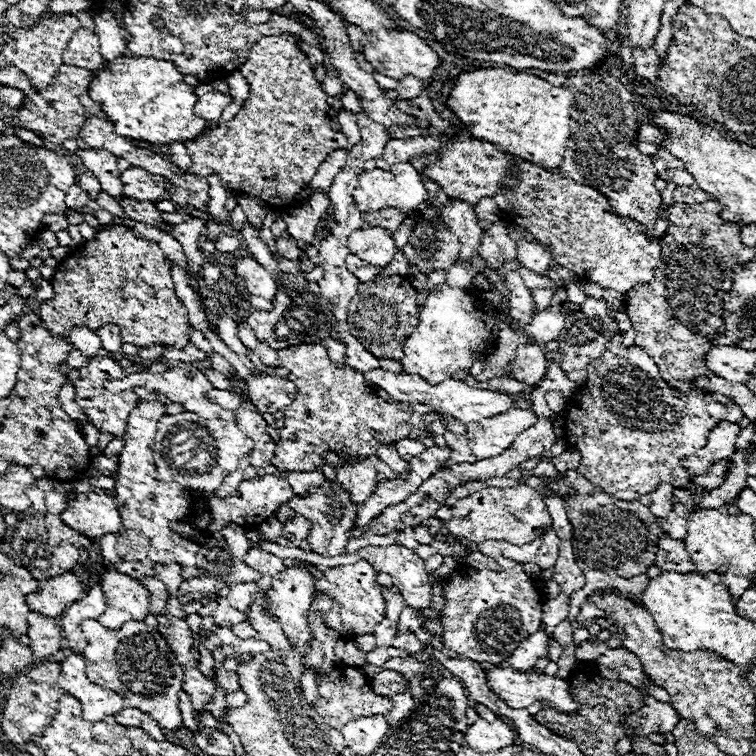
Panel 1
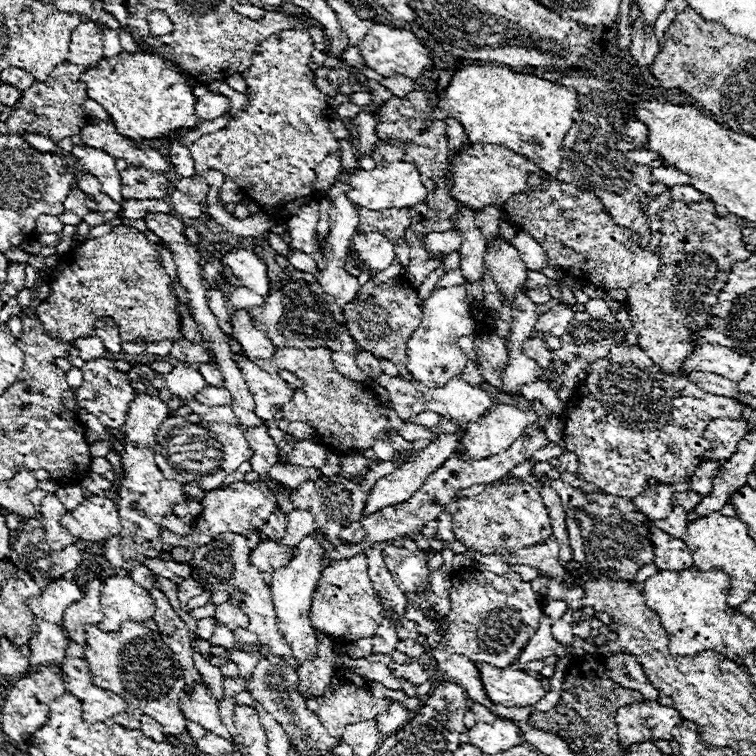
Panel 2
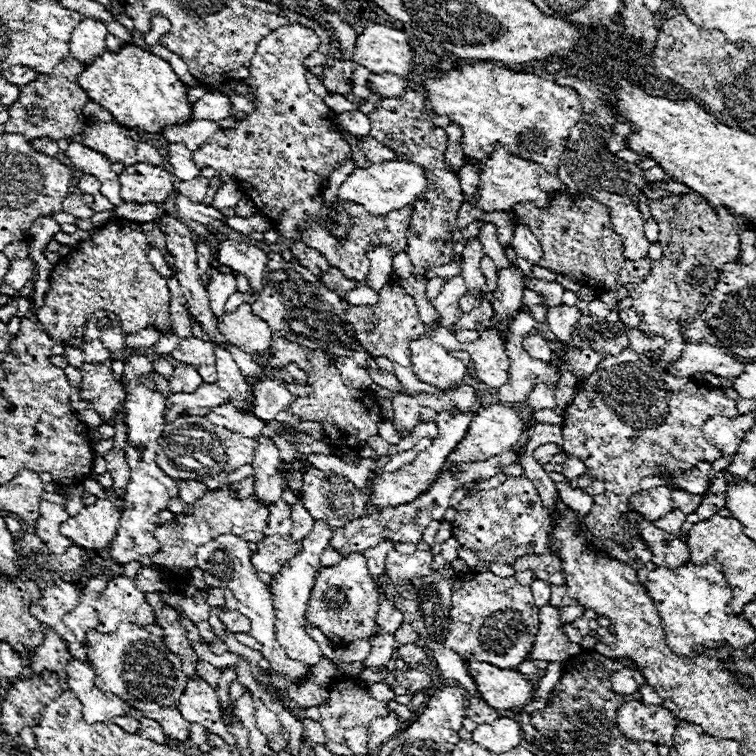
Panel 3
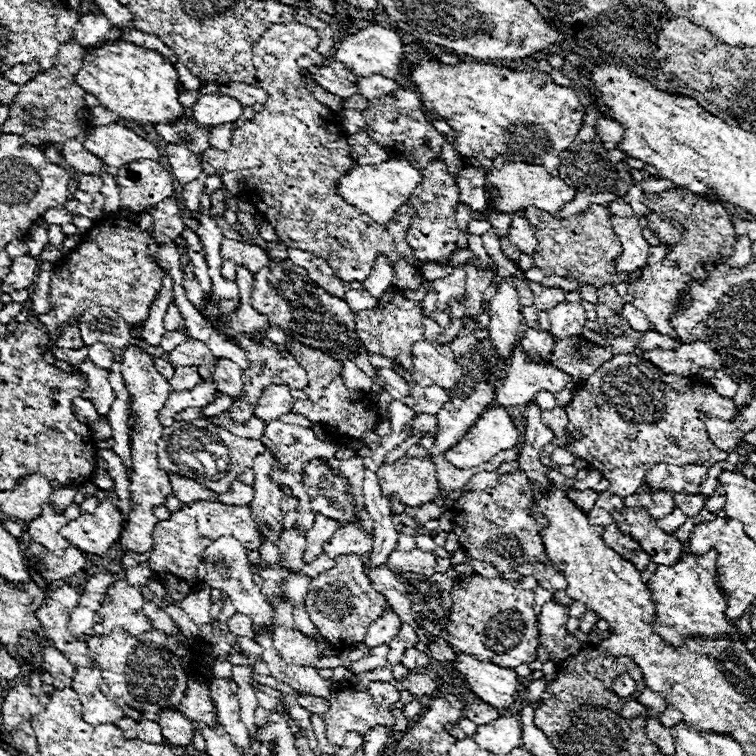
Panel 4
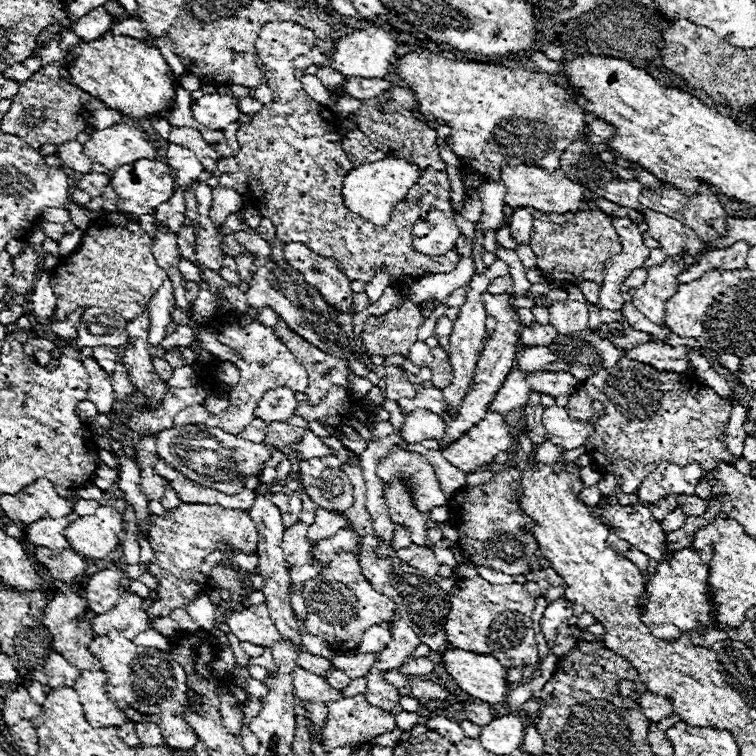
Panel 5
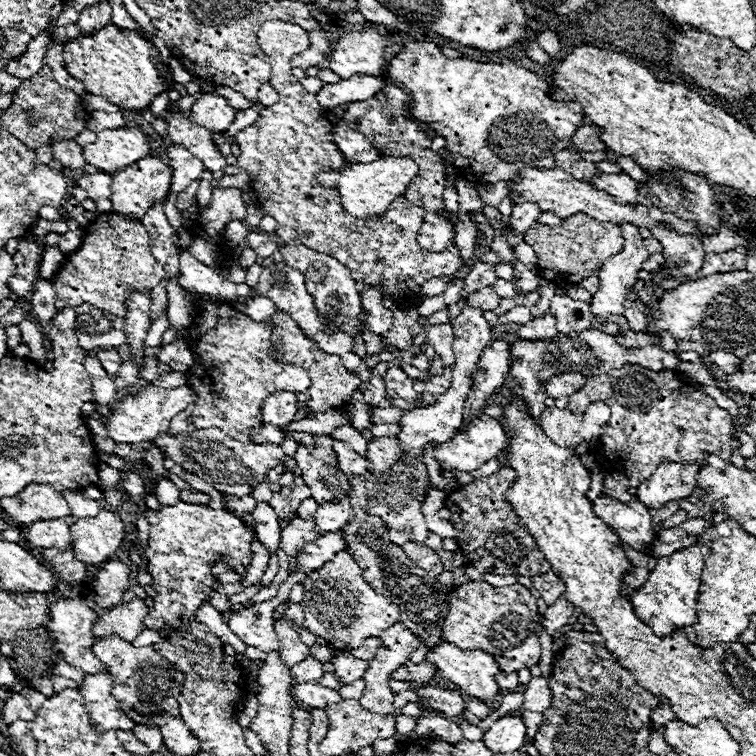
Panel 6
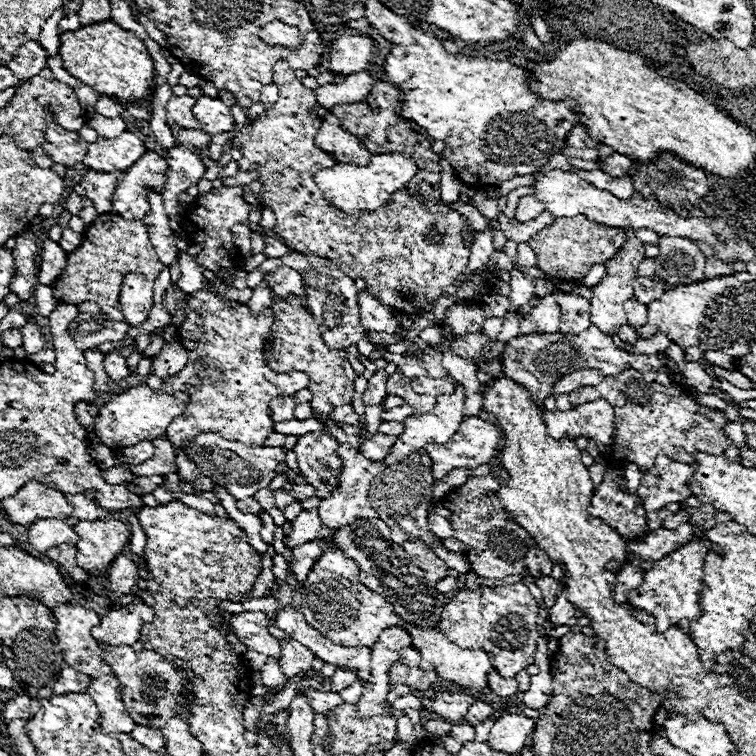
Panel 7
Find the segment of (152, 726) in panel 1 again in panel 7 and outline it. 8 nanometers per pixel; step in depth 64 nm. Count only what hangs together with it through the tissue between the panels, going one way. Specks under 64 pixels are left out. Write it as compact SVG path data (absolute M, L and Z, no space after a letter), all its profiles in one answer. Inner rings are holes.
M136 724L136 728L130 734L134 740L140 740L140 744L144 744L146 748L152 748L152 752L160 752L164 748L164 736L158 728L150 728L150 726L142 726Z

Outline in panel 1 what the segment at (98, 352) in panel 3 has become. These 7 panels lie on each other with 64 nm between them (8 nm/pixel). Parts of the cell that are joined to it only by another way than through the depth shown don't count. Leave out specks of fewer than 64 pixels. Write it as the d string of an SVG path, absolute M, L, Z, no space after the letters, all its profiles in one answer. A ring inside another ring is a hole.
M76 326L76 328L72 328L68 340L72 342L72 346L74 346L76 350L80 350L80 352L82 352L84 356L88 356L88 358L94 358L94 356L98 354L98 350L102 348L100 338L98 338L90 328L86 328L86 326Z

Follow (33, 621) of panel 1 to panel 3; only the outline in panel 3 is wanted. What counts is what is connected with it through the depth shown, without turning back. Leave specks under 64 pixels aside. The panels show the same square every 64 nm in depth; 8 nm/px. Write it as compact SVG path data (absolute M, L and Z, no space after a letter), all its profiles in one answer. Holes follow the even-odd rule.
M44 626L44 640L36 648L36 652L30 660L30 668L34 672L54 670L54 672L62 674L66 670L68 658L70 658L70 654L68 654L66 642L58 636L58 632L52 626Z

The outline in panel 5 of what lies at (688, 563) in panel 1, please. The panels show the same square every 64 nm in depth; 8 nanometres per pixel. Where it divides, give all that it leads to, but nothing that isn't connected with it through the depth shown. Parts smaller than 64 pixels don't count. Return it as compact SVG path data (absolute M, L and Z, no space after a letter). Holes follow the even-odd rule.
M602 506L600 514L610 522L620 538L628 540L632 546L640 548L640 552L648 554L656 562L668 560L668 556L672 556L672 552L666 550L666 532L652 518L646 506Z

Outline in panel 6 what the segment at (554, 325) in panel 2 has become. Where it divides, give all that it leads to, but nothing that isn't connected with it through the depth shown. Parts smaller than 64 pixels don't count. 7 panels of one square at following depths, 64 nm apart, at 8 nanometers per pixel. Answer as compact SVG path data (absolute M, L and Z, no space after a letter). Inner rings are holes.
M554 296L550 312L556 318L556 328L562 334L572 334L572 332L582 332L590 328L590 304L572 300L568 296Z

